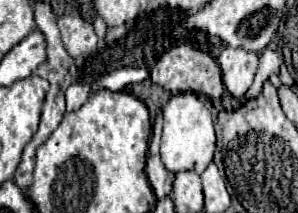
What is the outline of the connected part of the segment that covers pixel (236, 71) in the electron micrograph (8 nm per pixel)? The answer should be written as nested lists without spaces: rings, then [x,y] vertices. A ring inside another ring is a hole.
[[[226,47],[218,57],[218,65],[222,69],[222,81],[226,89],[232,93],[232,97],[242,99],[254,81],[254,73],[258,69],[258,55],[244,49]]]

